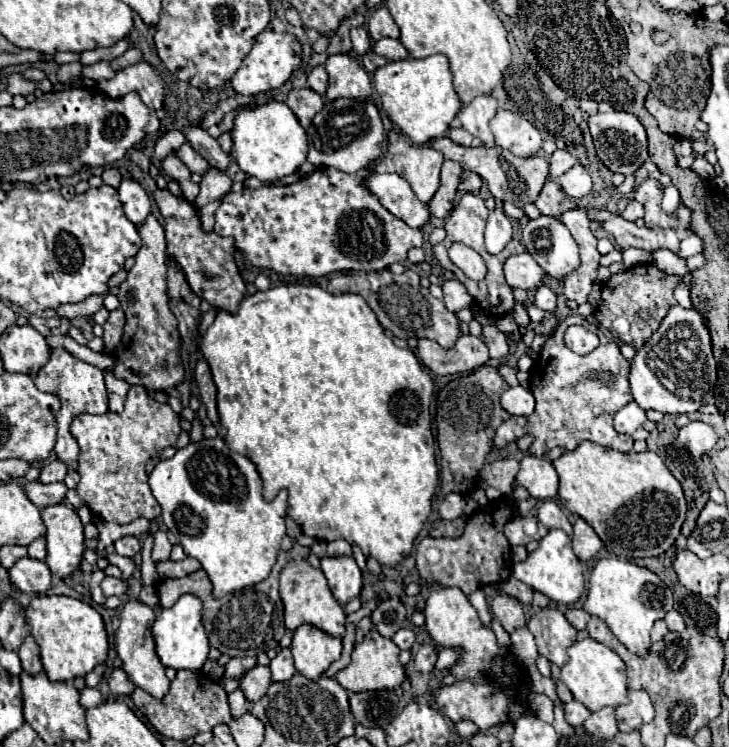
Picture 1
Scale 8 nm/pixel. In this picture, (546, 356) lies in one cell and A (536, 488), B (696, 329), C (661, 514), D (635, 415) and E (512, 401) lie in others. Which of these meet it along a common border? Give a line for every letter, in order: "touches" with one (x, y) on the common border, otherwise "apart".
A: touches (535, 455)
B: touches (629, 382)
C: touches (599, 445)
D: touches (613, 418)
E: touches (534, 405)

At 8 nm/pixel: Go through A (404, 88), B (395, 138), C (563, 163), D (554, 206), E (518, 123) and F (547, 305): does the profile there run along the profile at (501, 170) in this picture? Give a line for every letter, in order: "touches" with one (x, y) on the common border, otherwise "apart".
A: touches (436, 137)
B: touches (437, 150)
C: touches (548, 168)
D: touches (541, 190)
E: touches (515, 154)
F: apart

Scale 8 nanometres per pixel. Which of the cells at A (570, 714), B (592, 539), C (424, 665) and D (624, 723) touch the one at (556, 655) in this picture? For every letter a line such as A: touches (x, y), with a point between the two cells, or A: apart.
A: apart
B: apart
C: apart
D: apart

